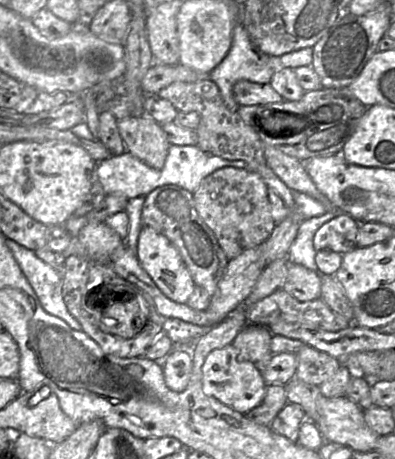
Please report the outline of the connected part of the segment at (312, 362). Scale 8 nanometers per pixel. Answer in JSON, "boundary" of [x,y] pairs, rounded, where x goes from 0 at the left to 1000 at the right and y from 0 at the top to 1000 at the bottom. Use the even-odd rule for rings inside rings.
{"boundary":[[[775,749],[747,773],[747,824],[797,841],[833,826],[863,797],[851,780]]]}

